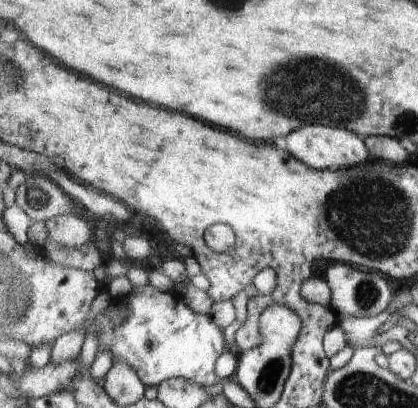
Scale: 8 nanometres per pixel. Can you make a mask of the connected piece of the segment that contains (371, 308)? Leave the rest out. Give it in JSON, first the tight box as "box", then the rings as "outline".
{"box":[326,262,393,320],"outline":[[[333,262],[326,271],[326,281],[333,291],[331,308],[338,314],[339,320],[347,317],[379,317],[393,301],[392,285],[378,272],[367,271],[342,262]]]}

